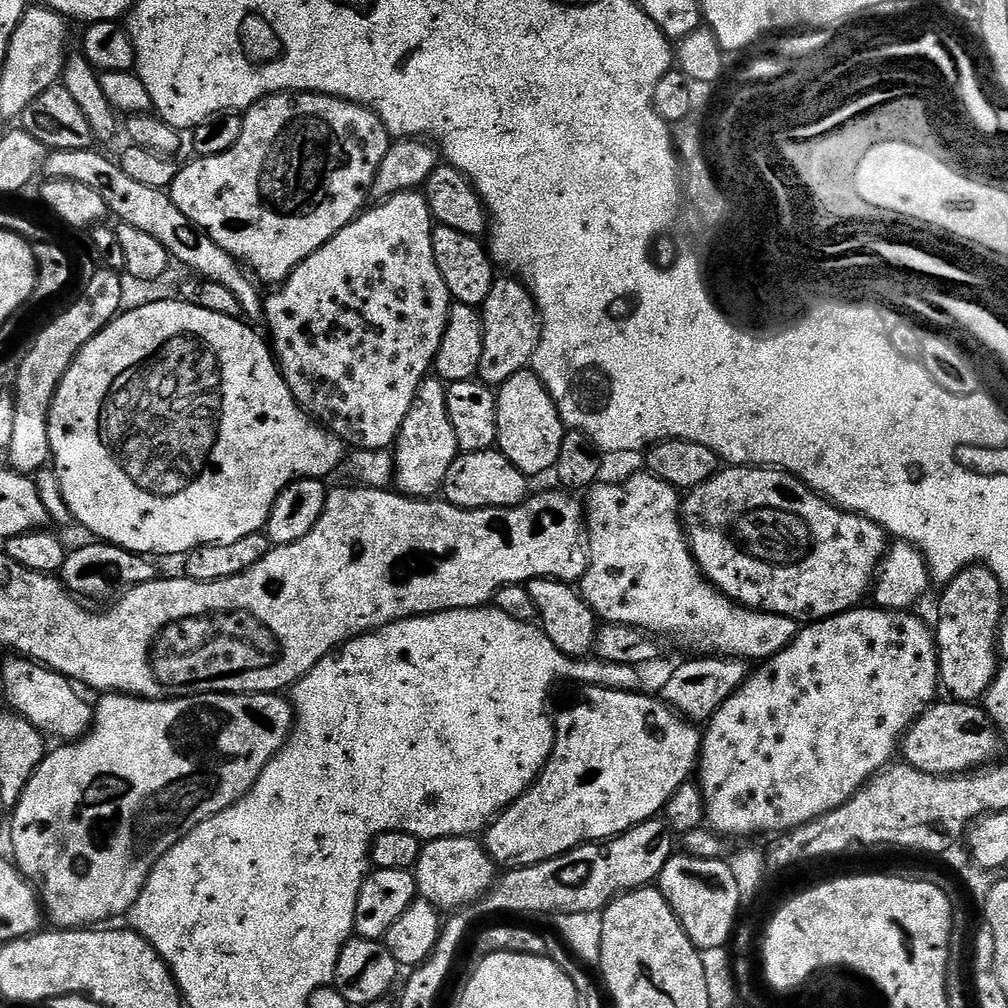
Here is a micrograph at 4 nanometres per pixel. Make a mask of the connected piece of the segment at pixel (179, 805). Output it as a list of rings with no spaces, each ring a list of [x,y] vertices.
[[[211,692],[210,694],[202,694],[201,696],[180,696],[177,700],[141,700],[139,696],[121,696],[119,694],[104,694],[99,697],[100,705],[97,703],[94,708],[94,715],[92,718],[92,727],[86,736],[80,737],[79,740],[73,740],[65,743],[63,746],[56,746],[56,749],[49,751],[36,768],[34,773],[29,779],[28,784],[24,788],[22,798],[18,802],[18,806],[11,809],[10,816],[12,816],[12,853],[11,859],[14,861],[16,868],[19,870],[20,875],[28,881],[29,884],[38,889],[40,903],[42,905],[43,915],[46,917],[49,925],[55,926],[60,930],[84,930],[89,926],[100,926],[103,920],[112,920],[115,916],[123,917],[134,906],[134,902],[138,898],[138,894],[142,890],[142,886],[146,882],[146,878],[150,874],[152,867],[159,862],[160,856],[166,854],[175,846],[184,835],[190,830],[194,830],[194,826],[198,826],[202,822],[206,822],[206,818],[217,816],[222,810],[226,810],[230,806],[234,806],[241,800],[247,792],[252,789],[254,782],[258,782],[258,778],[262,774],[262,770],[271,762],[276,756],[276,751],[282,747],[288,740],[288,736],[292,733],[292,726],[294,723],[294,713],[292,705],[283,695],[273,694],[270,692],[253,692],[251,694],[233,694],[230,692]]]

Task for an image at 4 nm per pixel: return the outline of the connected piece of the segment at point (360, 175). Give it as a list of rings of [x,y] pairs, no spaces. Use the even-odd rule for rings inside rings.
[[[276,92],[273,96],[262,98],[243,113],[242,134],[238,134],[238,142],[234,142],[230,150],[213,156],[192,158],[185,168],[183,165],[176,173],[170,195],[174,206],[178,206],[178,210],[182,210],[182,214],[186,214],[186,218],[190,218],[192,224],[207,234],[218,246],[222,246],[222,250],[229,252],[261,285],[279,286],[302,261],[310,258],[310,254],[314,254],[314,250],[326,246],[326,242],[330,242],[330,238],[334,238],[338,230],[351,224],[360,215],[365,207],[364,196],[366,200],[366,193],[372,187],[374,174],[382,158],[386,158],[389,143],[390,137],[384,129],[384,123],[371,110],[363,108],[360,104],[341,100],[338,96],[323,96],[317,92]]]

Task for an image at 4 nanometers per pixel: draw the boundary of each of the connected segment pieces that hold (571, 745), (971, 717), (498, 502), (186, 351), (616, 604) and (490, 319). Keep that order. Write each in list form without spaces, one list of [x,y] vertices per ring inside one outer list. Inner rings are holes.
[[[584,686],[576,691],[580,692],[573,694],[572,701],[564,708],[564,713],[558,718],[555,717],[556,741],[552,747],[548,765],[541,770],[540,777],[510,807],[504,809],[499,816],[495,817],[486,829],[486,835],[483,837],[482,843],[487,848],[488,856],[492,863],[501,869],[511,870],[534,866],[555,856],[561,856],[562,853],[569,852],[572,848],[579,848],[581,844],[603,842],[611,840],[614,836],[621,836],[626,830],[630,830],[647,820],[659,817],[663,813],[664,807],[668,805],[672,795],[682,785],[689,783],[697,771],[700,759],[700,745],[702,743],[701,729],[695,723],[685,720],[676,709],[665,704],[663,699],[656,697],[655,700],[652,696],[640,696],[641,693],[639,691],[623,692],[613,688]]]
[[[972,702],[940,703],[933,703],[905,732],[902,739],[903,759],[910,766],[935,776],[963,774],[991,765],[997,759],[998,736],[990,727],[988,713]]]
[[[499,450],[465,452],[446,470],[443,499],[459,508],[513,508],[530,495],[529,477],[524,476]]]
[[[179,298],[156,300],[153,304],[130,308],[121,311],[102,331],[94,334],[94,338],[90,338],[90,342],[86,342],[86,346],[82,346],[80,353],[72,359],[72,365],[56,388],[48,415],[48,451],[51,467],[56,467],[60,496],[69,514],[86,531],[93,532],[97,541],[125,548],[127,552],[145,558],[180,558],[207,544],[238,542],[238,538],[246,538],[246,534],[267,529],[270,510],[287,484],[296,480],[324,480],[339,464],[341,467],[345,463],[344,441],[317,424],[296,403],[271,347],[263,335],[260,337],[252,329],[255,327],[251,323],[226,314],[214,314],[214,310],[202,310],[202,306],[190,306]]]
[[[641,470],[637,476],[632,476],[629,480],[624,480],[621,484],[604,484],[600,482],[587,493],[588,504],[586,500],[586,547],[588,550],[588,569],[584,572],[584,577],[578,582],[578,591],[595,614],[605,624],[621,624],[631,628],[640,628],[643,632],[657,634],[661,632],[664,636],[677,636],[688,648],[693,648],[693,653],[703,654],[705,656],[723,656],[725,658],[749,658],[753,656],[756,662],[763,662],[786,650],[790,642],[796,636],[798,631],[797,621],[779,616],[773,612],[758,612],[754,608],[745,608],[737,606],[728,597],[712,587],[704,579],[701,570],[696,565],[696,560],[692,557],[692,552],[688,549],[688,539],[684,534],[684,525],[682,523],[682,496],[677,489],[671,488],[666,482],[662,482],[658,477],[653,476],[647,470]]]
[[[497,279],[493,283],[490,294],[486,294],[479,309],[484,333],[478,379],[481,384],[489,386],[502,385],[506,378],[525,371],[531,365],[532,356],[536,353],[540,341],[540,322],[532,296],[519,279],[507,279]]]

